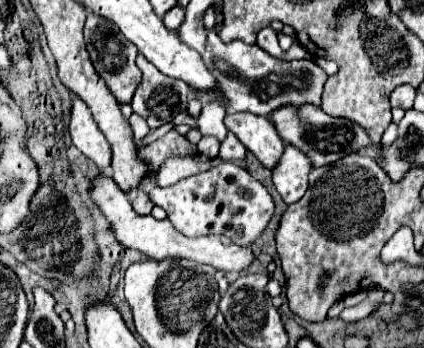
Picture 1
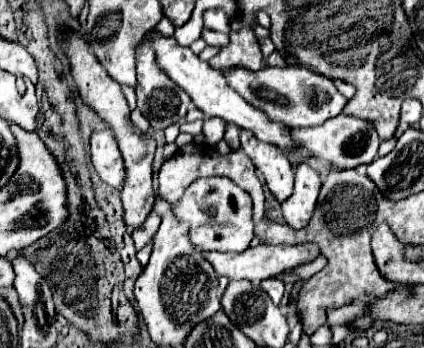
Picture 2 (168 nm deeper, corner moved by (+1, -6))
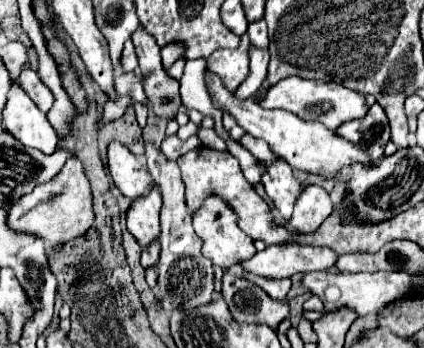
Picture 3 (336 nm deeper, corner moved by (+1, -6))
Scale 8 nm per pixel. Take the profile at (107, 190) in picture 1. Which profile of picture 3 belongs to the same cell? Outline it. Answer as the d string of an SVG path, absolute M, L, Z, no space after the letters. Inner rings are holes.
M272 244L242 262L242 270L264 278L290 278L294 274L308 274L314 270L334 268L338 254L330 248L304 244Z

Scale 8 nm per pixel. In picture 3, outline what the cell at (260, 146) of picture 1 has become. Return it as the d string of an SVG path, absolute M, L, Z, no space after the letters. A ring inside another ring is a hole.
M278 160L274 166L266 168L262 176L262 184L268 198L274 202L282 218L288 222L288 218L294 212L294 202L302 192L302 184L294 178L292 168L284 160Z

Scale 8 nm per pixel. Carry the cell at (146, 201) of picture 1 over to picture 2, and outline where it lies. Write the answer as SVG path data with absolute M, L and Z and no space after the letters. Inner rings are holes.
M152 210L150 212L150 218L146 218L146 224L138 226L138 230L132 232L132 240L136 244L136 250L140 250L156 234L158 226L160 226L160 216L156 214L156 210Z

